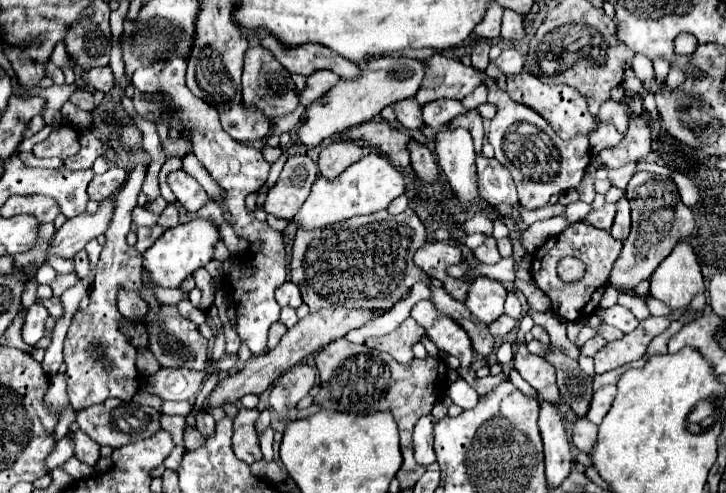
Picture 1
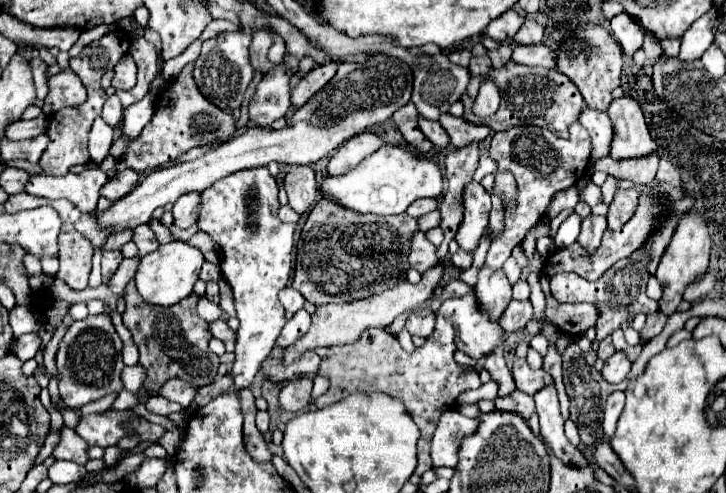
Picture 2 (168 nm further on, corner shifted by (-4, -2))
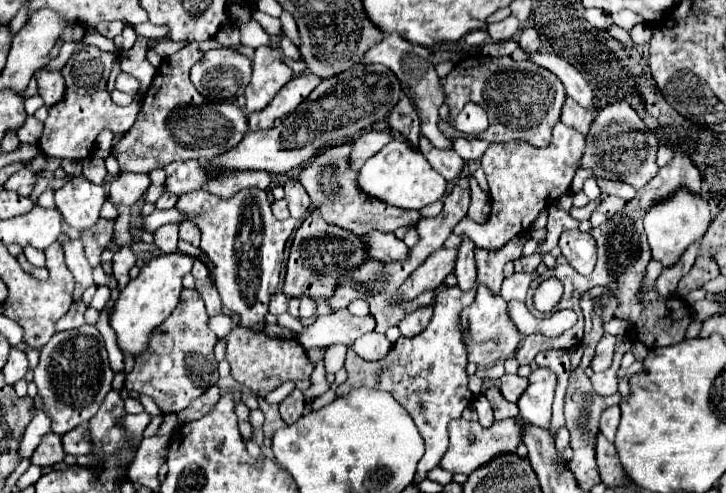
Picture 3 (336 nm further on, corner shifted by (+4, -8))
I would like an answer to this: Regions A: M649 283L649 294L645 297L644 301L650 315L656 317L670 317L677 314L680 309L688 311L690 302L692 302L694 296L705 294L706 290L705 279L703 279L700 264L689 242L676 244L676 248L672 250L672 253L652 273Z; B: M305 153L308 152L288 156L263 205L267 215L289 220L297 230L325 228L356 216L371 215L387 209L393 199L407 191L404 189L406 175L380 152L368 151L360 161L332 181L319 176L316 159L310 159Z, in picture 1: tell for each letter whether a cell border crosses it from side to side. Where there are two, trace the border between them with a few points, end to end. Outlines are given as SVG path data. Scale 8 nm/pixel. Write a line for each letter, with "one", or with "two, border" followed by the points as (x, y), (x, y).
A: two, border (648, 295), (661, 300), (674, 313)
B: two, border (318, 175), (303, 203), (289, 220)

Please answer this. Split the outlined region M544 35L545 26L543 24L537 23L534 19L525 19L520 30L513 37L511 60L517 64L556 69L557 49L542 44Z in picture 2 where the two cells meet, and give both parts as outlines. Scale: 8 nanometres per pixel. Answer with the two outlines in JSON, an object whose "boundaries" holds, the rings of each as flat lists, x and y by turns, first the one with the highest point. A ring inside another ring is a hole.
{"boundaries":[[[525,19,520,30,513,37,513,43,519,45,531,45,542,43,545,35,545,26,534,19]],[[542,43,531,45,514,44,511,60,517,64,540,66,541,68,556,69,558,55,556,47,548,47]]]}

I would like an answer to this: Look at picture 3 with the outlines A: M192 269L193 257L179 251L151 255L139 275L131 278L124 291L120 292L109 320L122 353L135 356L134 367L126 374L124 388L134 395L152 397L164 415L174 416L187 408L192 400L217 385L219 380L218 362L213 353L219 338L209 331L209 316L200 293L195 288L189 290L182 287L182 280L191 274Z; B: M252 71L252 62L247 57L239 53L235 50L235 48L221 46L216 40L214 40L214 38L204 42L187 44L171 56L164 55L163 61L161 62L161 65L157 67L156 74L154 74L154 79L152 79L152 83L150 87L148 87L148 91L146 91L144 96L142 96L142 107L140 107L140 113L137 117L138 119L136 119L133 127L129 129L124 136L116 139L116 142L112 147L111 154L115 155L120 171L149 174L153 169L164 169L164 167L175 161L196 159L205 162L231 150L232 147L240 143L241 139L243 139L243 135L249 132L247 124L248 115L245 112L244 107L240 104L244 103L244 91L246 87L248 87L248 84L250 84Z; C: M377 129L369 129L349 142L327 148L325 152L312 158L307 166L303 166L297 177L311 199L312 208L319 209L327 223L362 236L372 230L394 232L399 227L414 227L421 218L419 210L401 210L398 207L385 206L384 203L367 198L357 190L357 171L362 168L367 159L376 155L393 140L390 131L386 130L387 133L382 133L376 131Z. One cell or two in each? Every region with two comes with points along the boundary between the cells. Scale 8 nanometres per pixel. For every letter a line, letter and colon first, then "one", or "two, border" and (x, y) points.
A: two, border (183, 289), (176, 306), (151, 331), (147, 346), (135, 356)
B: two, border (220, 46), (210, 48), (190, 68), (188, 76), (206, 99), (239, 104)
C: two, border (350, 141), (348, 167), (356, 172)

